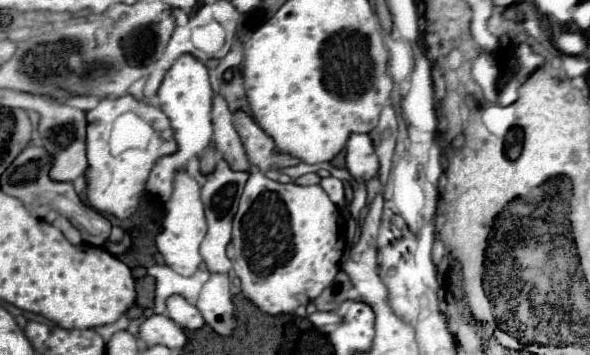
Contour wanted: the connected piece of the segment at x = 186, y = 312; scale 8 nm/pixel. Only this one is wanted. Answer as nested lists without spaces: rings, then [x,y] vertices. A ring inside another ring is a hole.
[[[171,296],[167,300],[167,314],[185,330],[199,330],[205,324],[199,310],[193,304],[189,304],[183,296]]]

